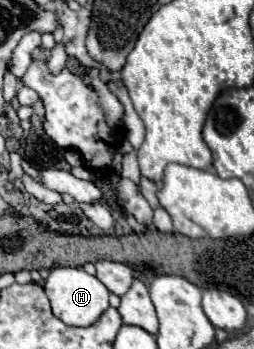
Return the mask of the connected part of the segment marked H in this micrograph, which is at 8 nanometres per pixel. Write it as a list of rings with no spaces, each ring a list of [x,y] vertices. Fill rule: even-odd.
[[[54,267],[44,283],[44,291],[52,303],[52,313],[74,327],[92,325],[108,309],[108,289],[94,277],[88,275],[82,267]]]

